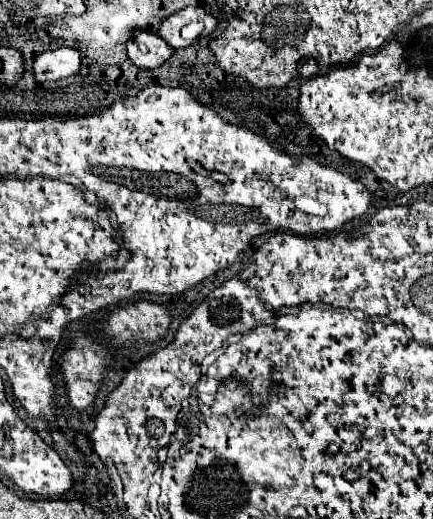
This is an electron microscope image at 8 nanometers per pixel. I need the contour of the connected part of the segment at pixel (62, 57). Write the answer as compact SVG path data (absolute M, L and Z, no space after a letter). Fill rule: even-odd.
M70 47L44 51L34 59L34 79L38 83L58 81L74 75L80 67L80 53Z

